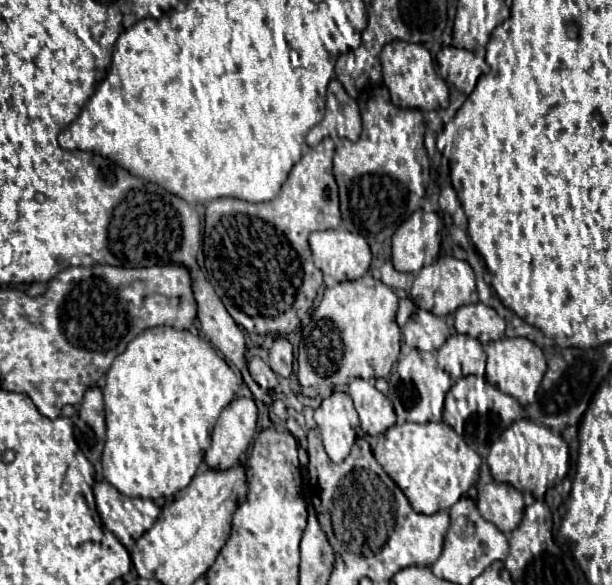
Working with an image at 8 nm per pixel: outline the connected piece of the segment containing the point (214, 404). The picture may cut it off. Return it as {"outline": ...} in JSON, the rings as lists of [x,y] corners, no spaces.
{"outline":[[[169,326],[149,328],[139,334],[127,350],[115,358],[105,376],[106,442],[103,476],[129,498],[167,498],[183,490],[195,476],[203,454],[211,444],[211,430],[221,410],[235,398],[239,382],[235,372],[203,338],[189,330]]]}

